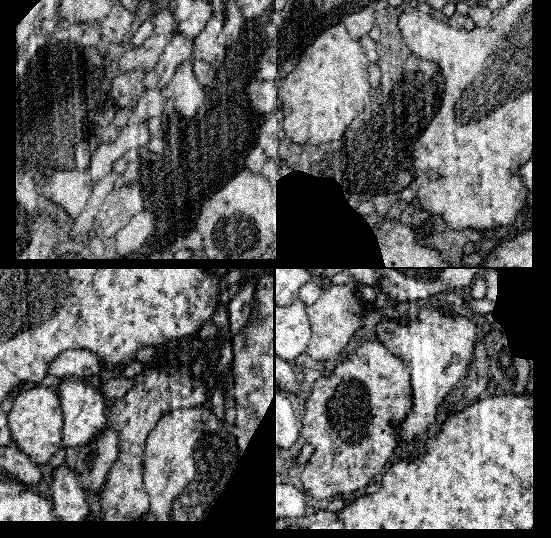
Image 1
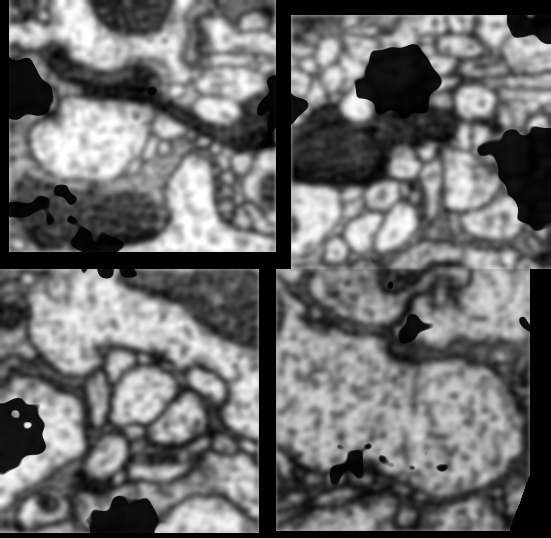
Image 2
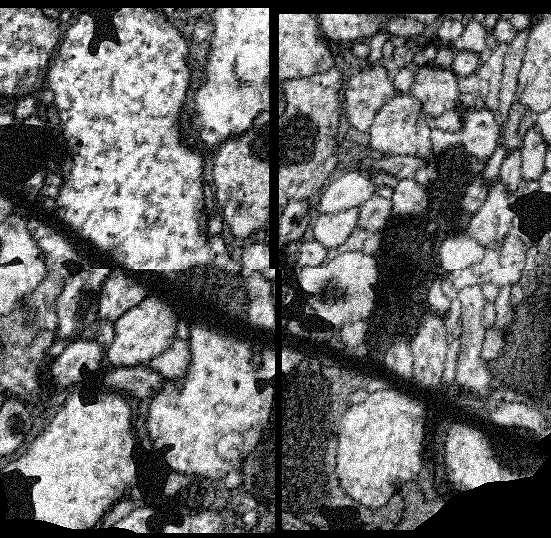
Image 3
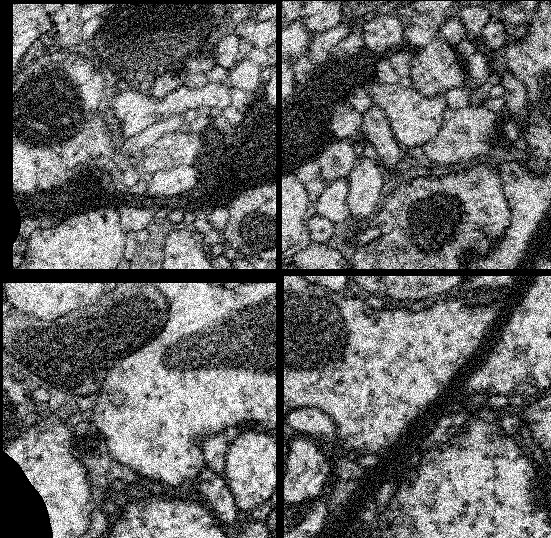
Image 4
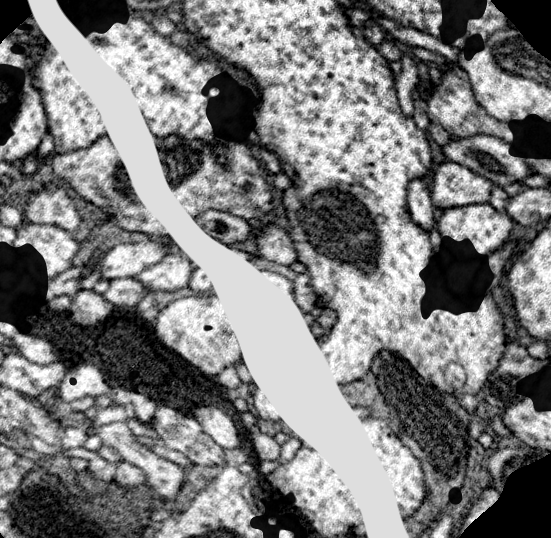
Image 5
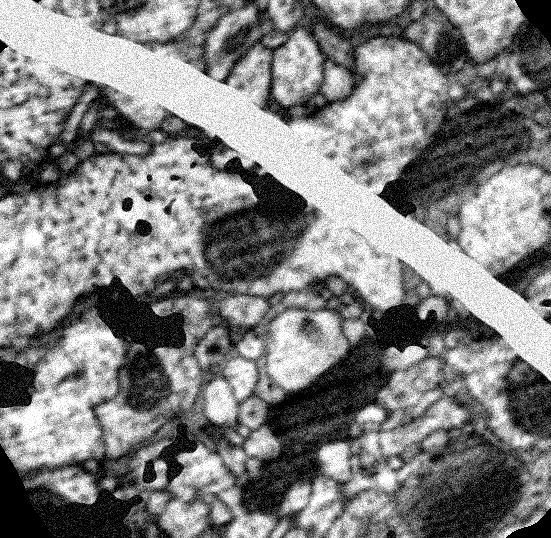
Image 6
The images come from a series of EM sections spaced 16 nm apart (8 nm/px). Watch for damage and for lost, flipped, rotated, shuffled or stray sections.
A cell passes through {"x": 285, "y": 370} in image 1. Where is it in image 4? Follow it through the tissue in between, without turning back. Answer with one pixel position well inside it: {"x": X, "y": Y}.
{"x": 376, "y": 129}

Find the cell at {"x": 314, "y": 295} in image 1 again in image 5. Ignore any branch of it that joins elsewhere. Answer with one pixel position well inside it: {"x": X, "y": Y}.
{"x": 8, "y": 214}

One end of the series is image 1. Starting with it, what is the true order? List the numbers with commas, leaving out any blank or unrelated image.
1, 4, 2, 3, 6, 5

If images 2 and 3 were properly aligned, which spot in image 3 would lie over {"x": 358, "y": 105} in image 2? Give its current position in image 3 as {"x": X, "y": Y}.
{"x": 457, "y": 253}

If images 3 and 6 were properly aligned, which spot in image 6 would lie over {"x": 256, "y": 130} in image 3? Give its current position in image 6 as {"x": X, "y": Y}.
{"x": 127, "y": 365}

